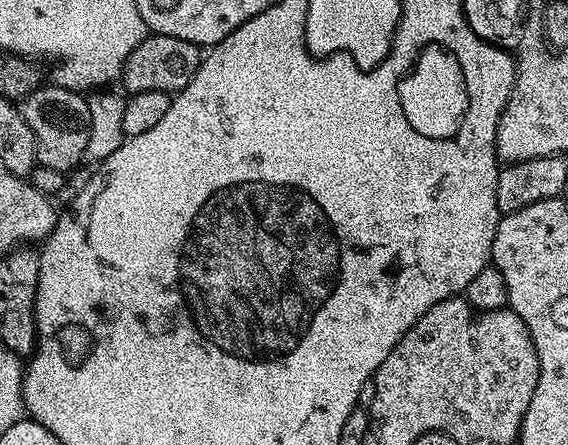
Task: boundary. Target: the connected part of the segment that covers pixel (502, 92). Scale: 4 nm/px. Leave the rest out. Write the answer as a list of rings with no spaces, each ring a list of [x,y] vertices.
[[[431,49],[423,55],[417,71],[399,89],[401,111],[407,123],[425,139],[445,141],[459,131],[497,131],[505,103],[513,87],[461,87],[463,61]]]

